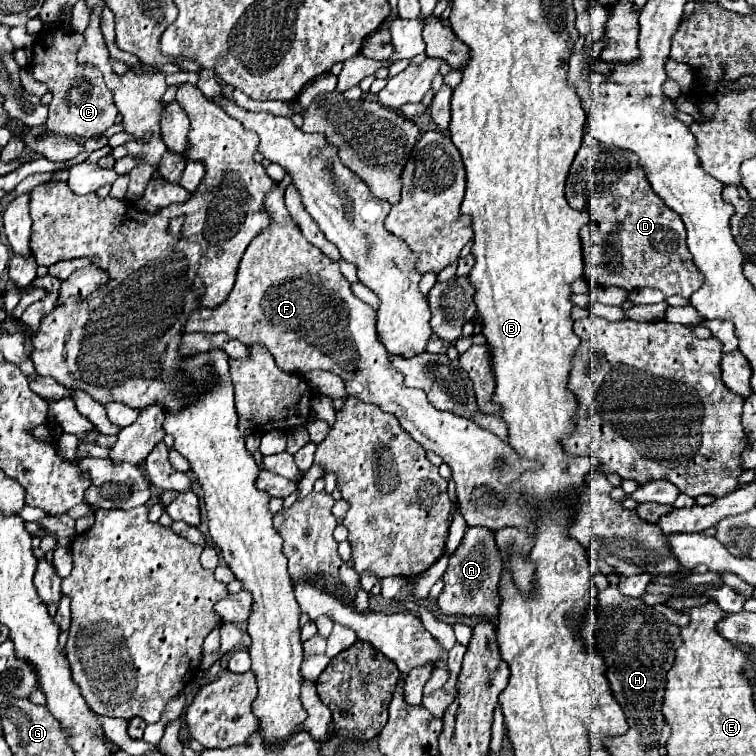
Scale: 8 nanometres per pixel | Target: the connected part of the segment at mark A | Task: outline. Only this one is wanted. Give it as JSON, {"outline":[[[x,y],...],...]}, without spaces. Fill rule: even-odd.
{"outline":[[[468,527],[466,535],[456,549],[454,555],[450,555],[448,571],[444,573],[444,591],[438,597],[438,609],[444,615],[466,615],[466,617],[496,617],[500,607],[500,593],[498,583],[502,575],[504,563],[500,557],[500,551],[496,549],[496,543],[492,541],[492,531],[484,527]]]}

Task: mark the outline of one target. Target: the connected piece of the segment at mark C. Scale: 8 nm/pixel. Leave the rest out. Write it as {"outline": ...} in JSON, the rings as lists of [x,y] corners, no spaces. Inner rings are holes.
{"outline":[[[58,27],[44,31],[42,35],[38,35],[32,47],[30,71],[34,79],[46,83],[54,95],[50,103],[48,121],[46,121],[48,131],[68,135],[68,137],[96,139],[114,125],[118,109],[114,107],[112,93],[106,87],[100,69],[96,69],[94,65],[80,65],[76,61],[76,53],[82,41],[84,37],[68,27],[66,31],[60,31]]]}

